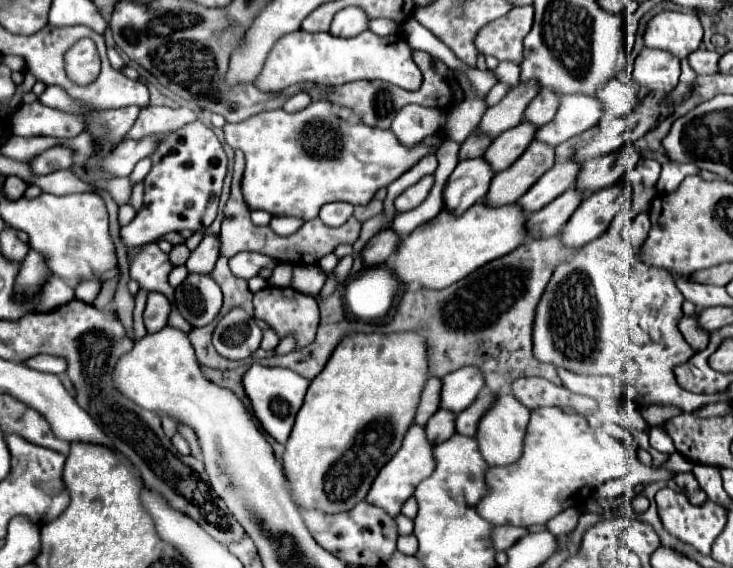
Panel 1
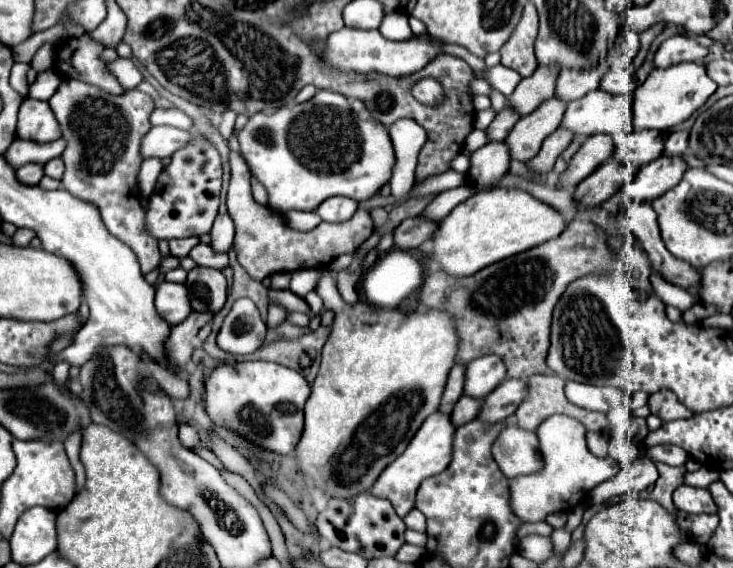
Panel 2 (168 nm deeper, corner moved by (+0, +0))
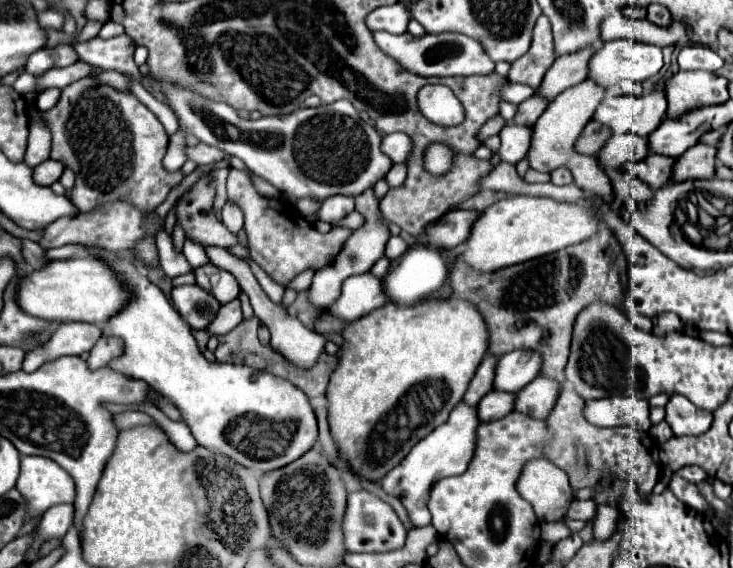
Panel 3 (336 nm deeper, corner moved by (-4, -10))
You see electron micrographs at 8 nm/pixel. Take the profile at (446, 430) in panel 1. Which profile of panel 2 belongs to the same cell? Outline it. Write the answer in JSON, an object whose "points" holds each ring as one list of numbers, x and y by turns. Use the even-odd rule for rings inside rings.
{"points":[[462,396,456,402,456,406,454,406,452,414,450,414,450,422,458,428,458,426,462,426,466,422,472,422,476,418,476,414,478,414,478,400]]}

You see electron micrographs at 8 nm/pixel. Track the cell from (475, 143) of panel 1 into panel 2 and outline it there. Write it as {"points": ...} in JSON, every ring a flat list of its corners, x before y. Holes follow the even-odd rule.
{"points":[[508,106,498,112,498,116,492,120,492,124,486,128,486,136,490,142,502,142,506,134,512,130,512,126,518,122,518,114,510,110]]}

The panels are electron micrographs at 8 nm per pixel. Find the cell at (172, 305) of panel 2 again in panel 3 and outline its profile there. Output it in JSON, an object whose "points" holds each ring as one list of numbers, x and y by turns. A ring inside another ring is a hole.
{"points":[[198,284,174,288,172,300,180,316,192,328,208,328,220,310,220,302,214,300,214,296,210,296,210,292,206,292]]}

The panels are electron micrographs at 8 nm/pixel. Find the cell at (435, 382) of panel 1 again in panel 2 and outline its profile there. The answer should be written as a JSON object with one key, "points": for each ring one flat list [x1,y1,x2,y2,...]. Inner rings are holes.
{"points":[[454,366,448,374,448,380,446,380,446,386,444,386,444,392,442,392,442,400,440,400,440,406,438,406,438,412,442,414,450,414,454,402,458,402,458,398,462,396,462,370,466,366]]}

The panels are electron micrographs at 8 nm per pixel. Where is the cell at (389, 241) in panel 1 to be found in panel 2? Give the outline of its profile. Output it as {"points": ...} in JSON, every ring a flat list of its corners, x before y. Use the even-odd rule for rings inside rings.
{"points":[[408,218,394,230,394,248,398,250,414,250,426,240,430,240,430,234,434,234,436,222,430,222,426,218]]}

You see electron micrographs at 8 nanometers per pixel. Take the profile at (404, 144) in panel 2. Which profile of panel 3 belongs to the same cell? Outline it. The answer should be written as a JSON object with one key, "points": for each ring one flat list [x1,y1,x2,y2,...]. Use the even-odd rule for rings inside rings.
{"points":[[402,132,396,134,386,134,382,138,382,152,392,160,392,162,400,162,404,164,408,154,410,154,410,138]]}

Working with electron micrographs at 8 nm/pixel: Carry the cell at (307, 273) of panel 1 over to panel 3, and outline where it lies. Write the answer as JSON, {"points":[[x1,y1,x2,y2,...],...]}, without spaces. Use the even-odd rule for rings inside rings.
{"points":[[436,298,436,300,416,302,414,306,398,306,394,302,388,302,386,306,362,316,360,320,350,322,344,328,342,336,344,336,344,348,340,350,340,362,338,362,338,368,334,370,334,376,330,378,330,384,328,384,328,402,330,402,328,424,330,424,330,432,332,432,332,436,336,436,336,442,340,446,340,454,350,464,356,478,380,480,380,478,386,476,386,472,390,472,390,468,398,466,406,458,406,454,412,450,412,446,418,440,422,440,422,436,430,434,438,424,448,420,448,414,462,400,462,396,464,396,478,364,482,362,482,358,488,350,488,328,486,328,482,312,472,302,460,300,460,298]]}

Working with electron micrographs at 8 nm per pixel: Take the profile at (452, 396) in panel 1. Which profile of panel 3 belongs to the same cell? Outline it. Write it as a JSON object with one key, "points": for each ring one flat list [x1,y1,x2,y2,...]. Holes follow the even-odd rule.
{"points":[[512,350,500,356,496,366,494,388,518,394,530,384,542,368,542,356,536,350]]}

